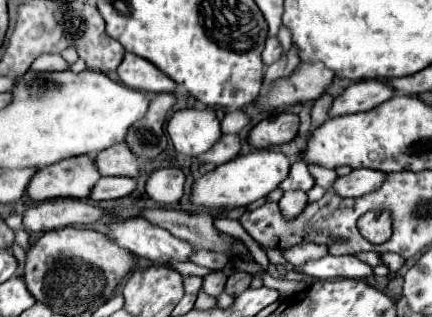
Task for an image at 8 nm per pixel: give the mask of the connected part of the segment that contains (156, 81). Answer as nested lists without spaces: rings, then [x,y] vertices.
[[[127,53],[123,63],[117,69],[119,81],[127,87],[133,87],[137,91],[149,91],[149,93],[173,93],[175,83],[159,71],[153,63],[147,59]]]

